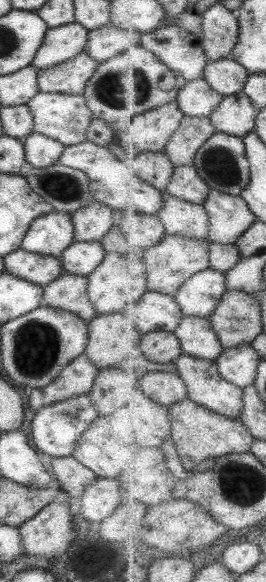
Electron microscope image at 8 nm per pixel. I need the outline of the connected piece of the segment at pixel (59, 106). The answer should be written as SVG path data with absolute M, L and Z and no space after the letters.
M38 92L25 105L32 115L33 132L54 139L64 146L76 145L84 140L93 118L80 95Z

